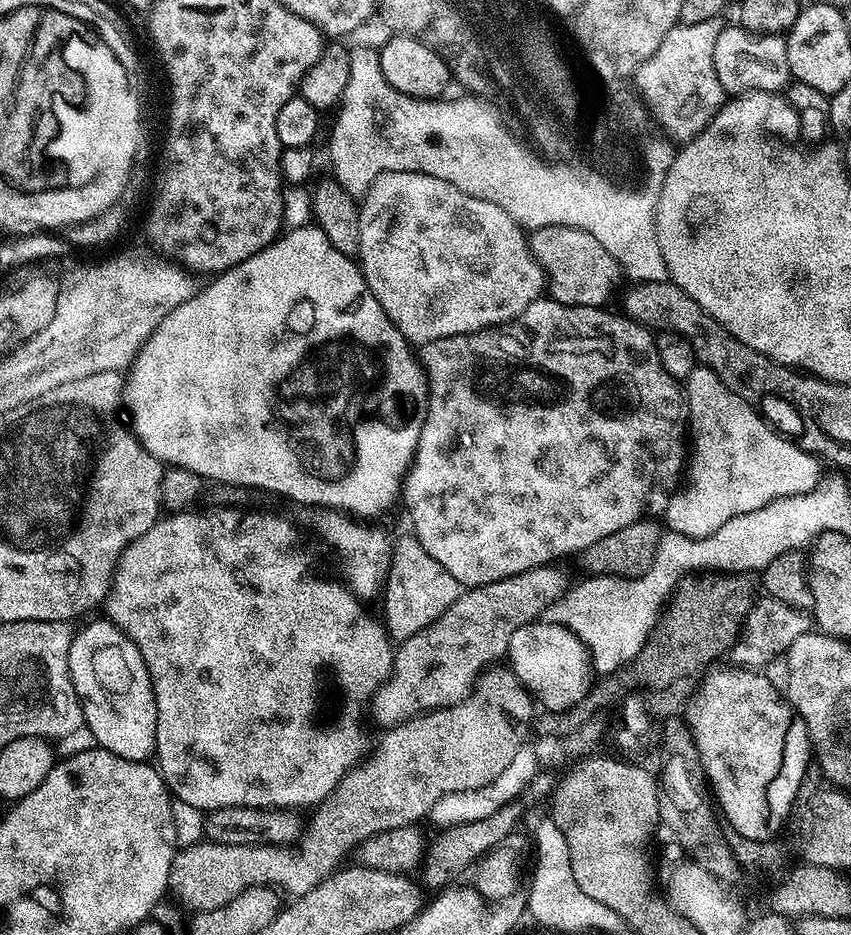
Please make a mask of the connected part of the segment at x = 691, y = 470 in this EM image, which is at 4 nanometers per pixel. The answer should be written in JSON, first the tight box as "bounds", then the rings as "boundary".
{"bounds":[662,366,822,539],"boundary":[[[697,366],[688,379],[682,384],[684,394],[688,398],[688,427],[690,429],[690,451],[686,456],[686,475],[683,477],[682,483],[673,492],[670,502],[666,506],[666,510],[662,513],[663,523],[666,525],[667,531],[677,532],[683,536],[689,536],[690,539],[706,538],[710,534],[714,534],[714,530],[719,530],[725,522],[730,522],[730,518],[738,518],[738,514],[750,514],[750,510],[758,510],[762,506],[766,506],[770,502],[774,502],[783,496],[802,496],[804,493],[814,490],[814,486],[819,482],[822,475],[821,461],[817,459],[811,452],[804,451],[799,443],[791,444],[788,440],[783,440],[758,413],[755,412],[753,405],[749,401],[743,400],[738,394],[734,394],[734,390],[730,390],[718,378],[718,374],[714,374],[708,368]]]}

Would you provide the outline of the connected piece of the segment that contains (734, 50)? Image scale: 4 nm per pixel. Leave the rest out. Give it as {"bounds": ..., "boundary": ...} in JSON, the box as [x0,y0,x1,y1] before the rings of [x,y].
{"bounds":[714,26,790,97],"boundary":[[[726,26],[714,44],[714,70],[725,93],[733,97],[746,92],[783,93],[790,83],[788,41],[783,35],[757,36],[739,26]]]}

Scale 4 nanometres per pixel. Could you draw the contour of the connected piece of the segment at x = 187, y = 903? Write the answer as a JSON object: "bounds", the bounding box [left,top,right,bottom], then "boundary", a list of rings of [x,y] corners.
{"bounds":[168,666,534,913],"boundary":[[[492,666],[483,673],[476,681],[474,689],[464,700],[456,705],[450,705],[448,708],[439,708],[436,711],[426,712],[423,715],[416,716],[412,720],[408,720],[404,724],[398,724],[395,728],[389,728],[383,733],[384,737],[376,744],[376,749],[369,751],[364,759],[360,761],[356,767],[350,769],[348,773],[340,779],[338,786],[334,786],[332,793],[321,802],[315,805],[314,811],[311,813],[312,821],[307,821],[306,827],[303,829],[302,835],[296,846],[277,846],[275,844],[251,844],[250,846],[234,846],[233,844],[213,844],[211,842],[203,842],[204,844],[192,844],[189,848],[181,847],[176,853],[176,857],[172,860],[170,866],[170,878],[168,879],[168,892],[178,903],[184,908],[189,908],[189,913],[209,912],[210,910],[218,910],[218,906],[226,906],[226,902],[234,902],[234,898],[238,898],[238,894],[245,892],[247,888],[262,888],[271,886],[277,890],[289,892],[289,897],[295,898],[306,894],[310,890],[314,890],[314,886],[318,886],[318,882],[322,882],[327,876],[331,876],[333,872],[341,867],[344,855],[348,851],[359,849],[364,841],[372,836],[377,836],[383,832],[390,830],[398,830],[409,826],[419,825],[420,819],[427,817],[432,811],[434,802],[438,802],[438,798],[442,798],[442,794],[458,794],[466,790],[478,790],[482,786],[490,786],[490,782],[494,782],[494,778],[498,778],[498,774],[502,774],[502,770],[506,770],[506,766],[510,766],[510,762],[514,758],[514,754],[518,754],[520,748],[525,747],[524,740],[530,736],[530,729],[534,724],[534,707],[533,697],[529,691],[519,682],[519,678],[515,676],[511,668],[508,666]]]}

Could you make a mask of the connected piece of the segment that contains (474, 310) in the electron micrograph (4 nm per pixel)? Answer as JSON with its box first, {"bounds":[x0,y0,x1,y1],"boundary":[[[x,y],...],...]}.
{"bounds":[358,172,546,346],"boundary":[[[384,172],[374,178],[374,182],[368,187],[359,201],[360,211],[360,250],[358,263],[360,271],[364,273],[364,280],[370,286],[374,298],[386,310],[390,322],[413,346],[429,344],[438,338],[450,338],[458,334],[470,334],[480,332],[484,328],[495,328],[497,324],[506,324],[509,320],[515,320],[530,306],[530,302],[541,299],[546,288],[544,272],[540,264],[532,256],[532,250],[528,246],[528,236],[525,229],[502,210],[502,206],[494,206],[494,202],[486,202],[482,198],[474,198],[470,194],[462,194],[458,186],[450,182],[442,182],[442,178],[430,178],[430,174],[421,172]]]}

